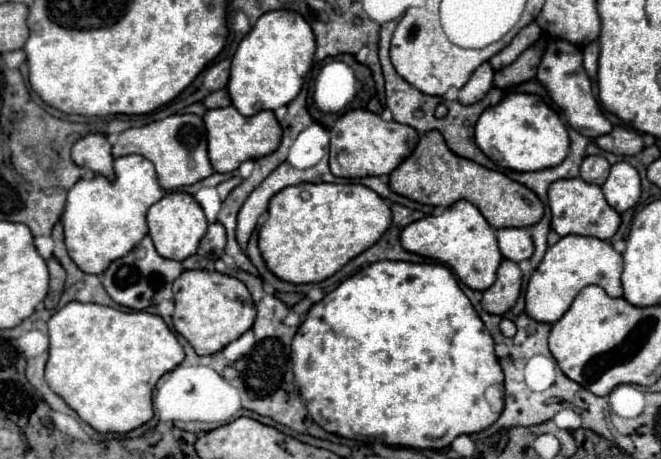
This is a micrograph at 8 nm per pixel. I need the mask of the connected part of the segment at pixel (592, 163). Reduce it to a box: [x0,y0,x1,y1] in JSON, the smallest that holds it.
[580,156,610,186]

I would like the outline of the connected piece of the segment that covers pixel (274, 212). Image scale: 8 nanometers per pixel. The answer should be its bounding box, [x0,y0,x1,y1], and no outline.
[258,184,392,284]

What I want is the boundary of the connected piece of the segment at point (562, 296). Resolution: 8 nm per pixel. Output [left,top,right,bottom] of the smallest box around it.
[526,236,622,324]

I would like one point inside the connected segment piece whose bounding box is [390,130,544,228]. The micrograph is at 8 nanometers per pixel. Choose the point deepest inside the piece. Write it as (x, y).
(432, 174)

